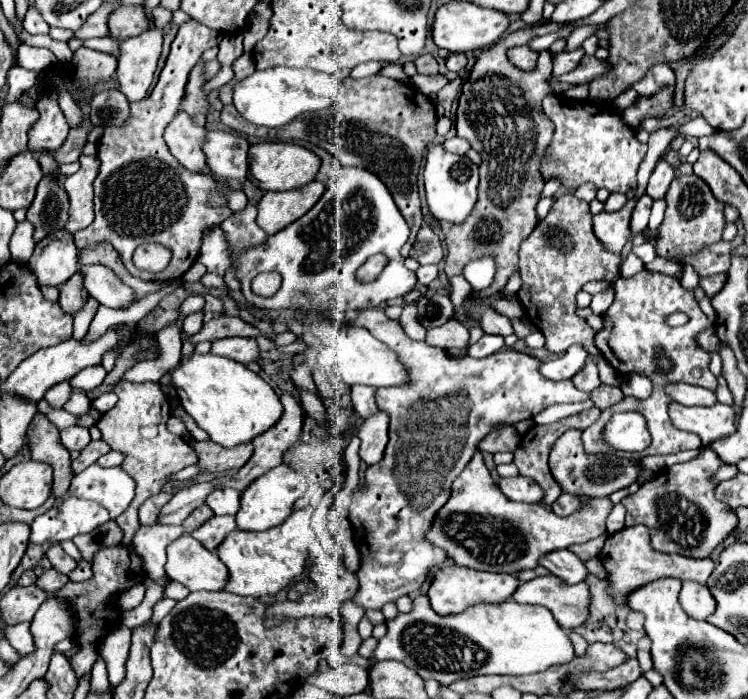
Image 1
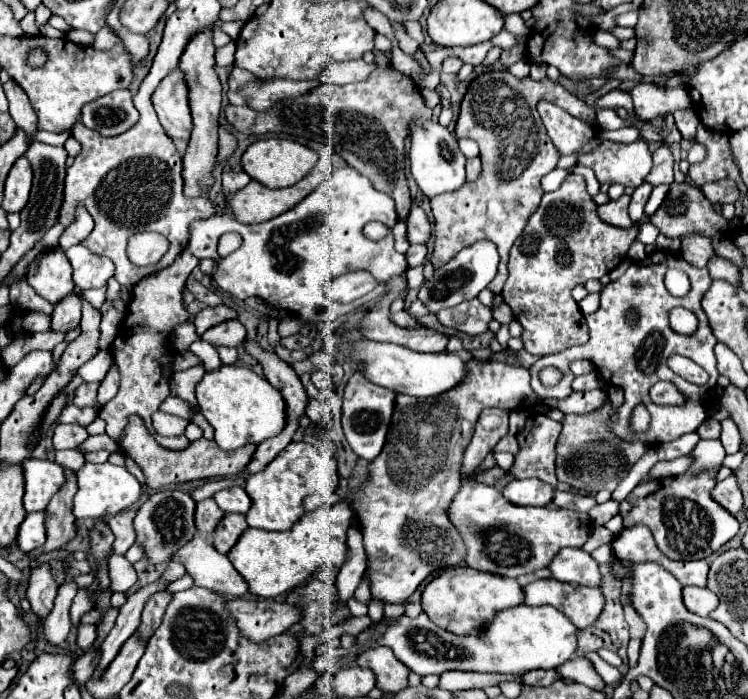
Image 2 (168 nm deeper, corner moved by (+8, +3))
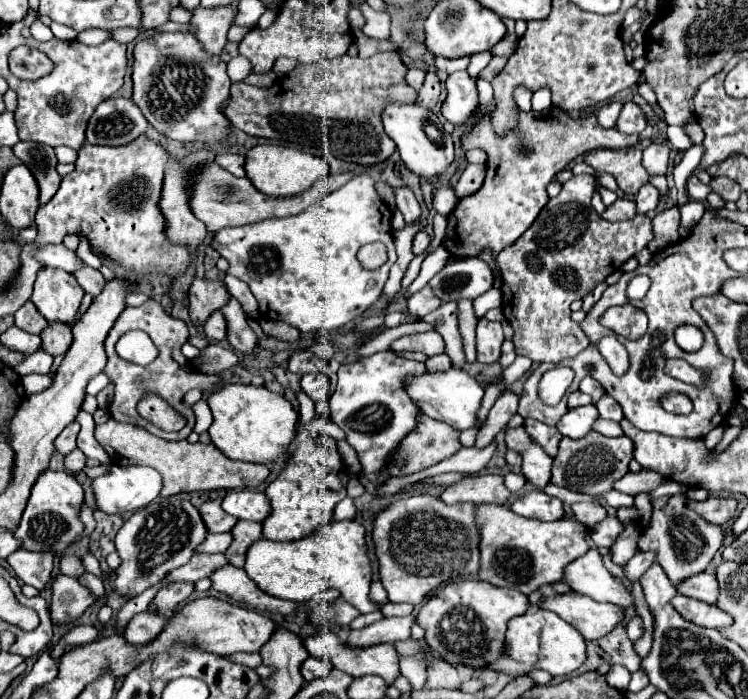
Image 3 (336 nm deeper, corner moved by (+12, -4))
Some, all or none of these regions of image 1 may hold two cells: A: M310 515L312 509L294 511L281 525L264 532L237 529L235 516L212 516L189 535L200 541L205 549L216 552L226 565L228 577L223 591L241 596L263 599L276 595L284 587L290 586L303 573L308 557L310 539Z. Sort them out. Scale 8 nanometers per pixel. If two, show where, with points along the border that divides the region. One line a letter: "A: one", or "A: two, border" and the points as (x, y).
A: two, border (236, 528), (219, 543), (215, 551)

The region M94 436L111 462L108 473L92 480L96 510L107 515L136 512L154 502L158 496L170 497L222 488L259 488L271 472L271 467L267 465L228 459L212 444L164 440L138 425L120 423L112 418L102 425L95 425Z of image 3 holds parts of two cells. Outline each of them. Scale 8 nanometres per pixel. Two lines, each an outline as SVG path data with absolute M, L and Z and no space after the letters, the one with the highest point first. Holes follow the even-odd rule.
M110 418L102 425L95 425L94 436L110 457L113 465L151 467L162 478L160 496L177 496L180 493L205 492L224 488L237 490L259 488L270 475L271 467L251 462L240 462L226 458L214 445L205 445L188 440L168 441L156 437L138 425L120 423Z
M113 465L108 467L108 473L95 477L92 480L92 491L96 499L96 510L103 511L107 515L136 512L154 502L160 496L162 478L151 467Z

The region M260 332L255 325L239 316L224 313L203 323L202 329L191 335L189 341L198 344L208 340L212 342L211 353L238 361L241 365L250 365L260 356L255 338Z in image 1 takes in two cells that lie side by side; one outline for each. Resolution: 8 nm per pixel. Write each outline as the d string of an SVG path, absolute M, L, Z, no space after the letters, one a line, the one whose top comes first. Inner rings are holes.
M221 314L215 316L207 323L203 323L202 329L191 335L189 341L194 344L208 340L210 342L220 339L226 339L227 337L247 337L254 339L260 335L260 332L255 325L243 321L239 316L232 316L227 314Z
M227 337L226 339L213 341L211 353L238 361L241 365L250 365L260 356L256 342L256 338Z

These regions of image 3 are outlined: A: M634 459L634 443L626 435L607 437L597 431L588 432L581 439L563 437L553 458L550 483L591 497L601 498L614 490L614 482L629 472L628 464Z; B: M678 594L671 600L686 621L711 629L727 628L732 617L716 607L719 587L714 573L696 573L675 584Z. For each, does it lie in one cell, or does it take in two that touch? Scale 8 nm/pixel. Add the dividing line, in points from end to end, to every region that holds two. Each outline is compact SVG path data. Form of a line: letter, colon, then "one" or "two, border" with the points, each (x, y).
A: one
B: two, border (679, 594), (697, 599), (714, 605)

